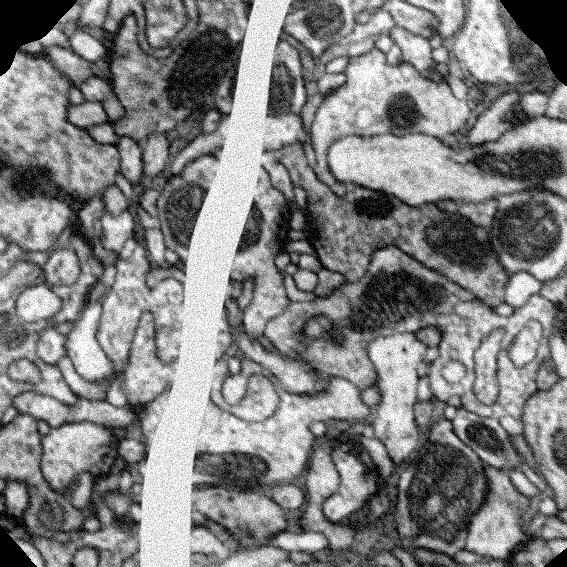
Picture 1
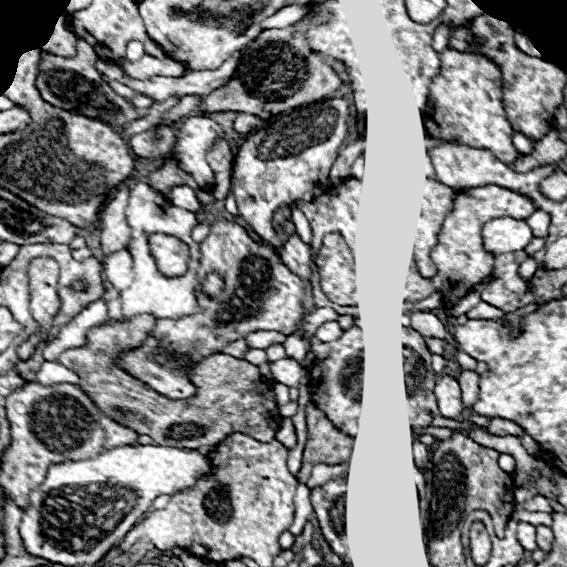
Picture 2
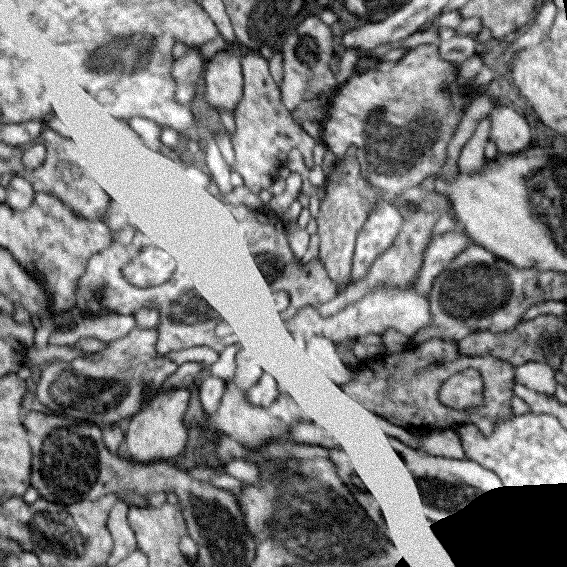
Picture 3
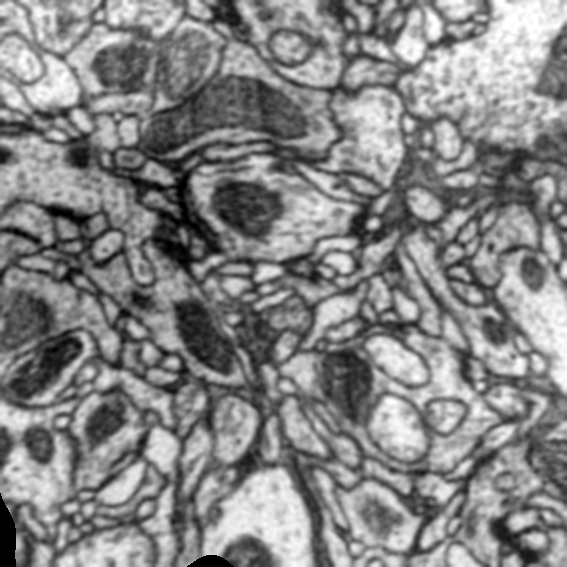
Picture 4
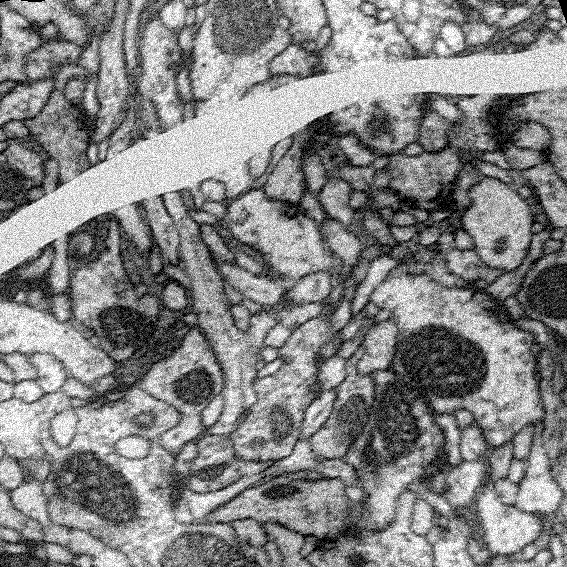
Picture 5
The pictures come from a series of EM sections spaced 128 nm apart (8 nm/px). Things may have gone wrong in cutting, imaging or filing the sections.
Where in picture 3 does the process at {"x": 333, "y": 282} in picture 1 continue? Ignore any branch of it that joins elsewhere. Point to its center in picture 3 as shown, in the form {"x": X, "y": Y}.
{"x": 311, "y": 251}

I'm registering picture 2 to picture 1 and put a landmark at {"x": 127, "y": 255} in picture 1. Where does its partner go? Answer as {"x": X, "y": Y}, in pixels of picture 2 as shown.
{"x": 460, "y": 319}

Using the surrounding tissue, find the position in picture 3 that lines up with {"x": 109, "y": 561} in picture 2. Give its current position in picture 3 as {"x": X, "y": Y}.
{"x": 565, "y": 147}

